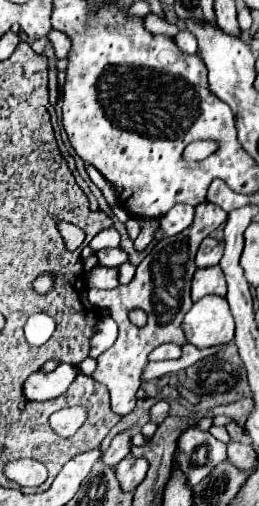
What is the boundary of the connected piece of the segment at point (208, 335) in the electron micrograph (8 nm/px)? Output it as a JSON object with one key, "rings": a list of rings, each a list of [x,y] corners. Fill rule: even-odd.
{"rings":[[[205,295],[183,319],[183,331],[189,343],[195,347],[225,345],[235,337],[235,321],[229,311],[229,303],[219,295]]]}

